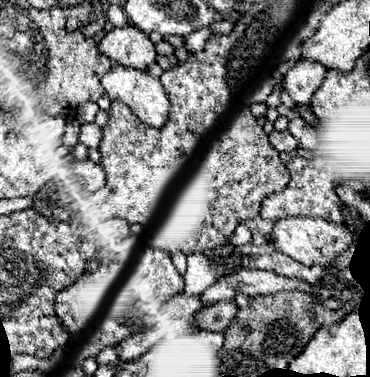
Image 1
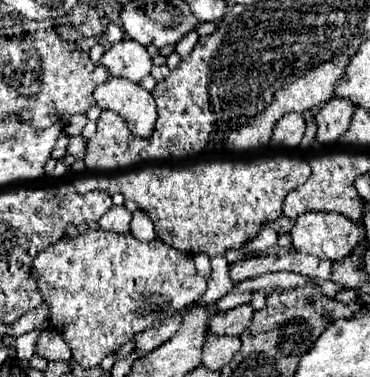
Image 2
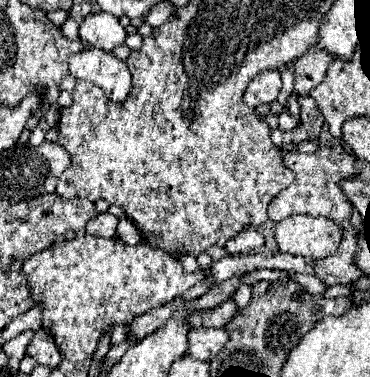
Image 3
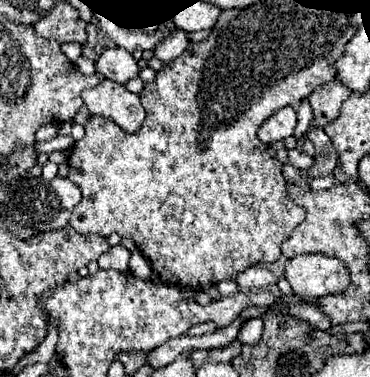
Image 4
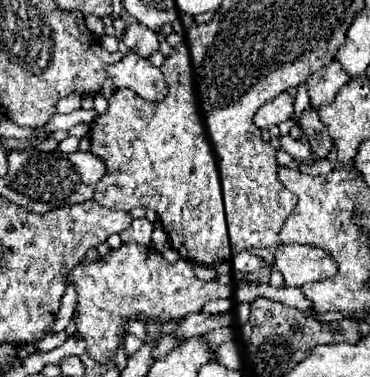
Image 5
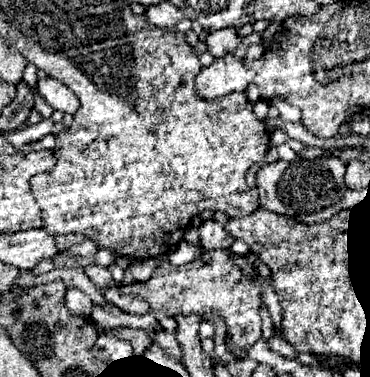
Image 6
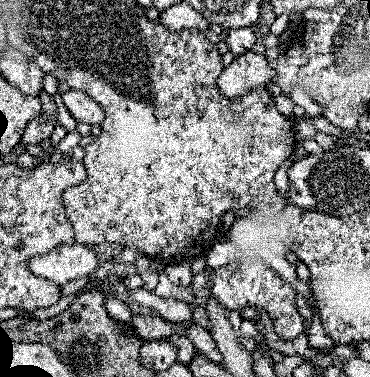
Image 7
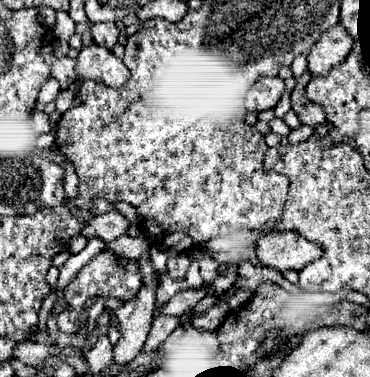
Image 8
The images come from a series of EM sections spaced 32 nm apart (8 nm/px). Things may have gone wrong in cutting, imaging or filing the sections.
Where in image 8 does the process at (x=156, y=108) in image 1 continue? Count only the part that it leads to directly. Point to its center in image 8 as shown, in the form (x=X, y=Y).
(x=97, y=63)

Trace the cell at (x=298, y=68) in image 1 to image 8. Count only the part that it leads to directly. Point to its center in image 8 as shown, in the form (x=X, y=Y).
(x=332, y=50)

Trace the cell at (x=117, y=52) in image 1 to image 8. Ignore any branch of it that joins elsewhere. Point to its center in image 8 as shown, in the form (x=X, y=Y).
(x=107, y=35)

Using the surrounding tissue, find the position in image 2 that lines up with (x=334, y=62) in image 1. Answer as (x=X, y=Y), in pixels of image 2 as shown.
(x=360, y=103)

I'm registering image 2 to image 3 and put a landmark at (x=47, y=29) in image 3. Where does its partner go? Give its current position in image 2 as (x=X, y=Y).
(x=74, y=57)

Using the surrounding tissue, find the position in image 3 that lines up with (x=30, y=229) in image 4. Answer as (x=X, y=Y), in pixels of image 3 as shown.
(x=18, y=195)

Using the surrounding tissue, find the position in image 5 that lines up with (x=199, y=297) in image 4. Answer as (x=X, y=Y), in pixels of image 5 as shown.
(x=214, y=275)

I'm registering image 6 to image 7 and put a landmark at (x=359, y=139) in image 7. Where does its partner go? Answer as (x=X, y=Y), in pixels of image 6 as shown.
(x=332, y=148)

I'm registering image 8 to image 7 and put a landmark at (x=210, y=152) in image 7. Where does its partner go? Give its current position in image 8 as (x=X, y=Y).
(x=140, y=145)

